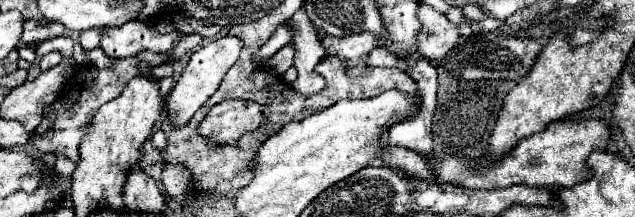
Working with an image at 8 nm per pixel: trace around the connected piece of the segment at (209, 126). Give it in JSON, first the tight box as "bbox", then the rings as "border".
{"bbox":[199,98,269,144],"border":[[[225,98],[209,110],[205,120],[199,124],[199,134],[205,136],[209,144],[235,144],[243,134],[255,130],[267,114],[269,110],[263,104]]]}

